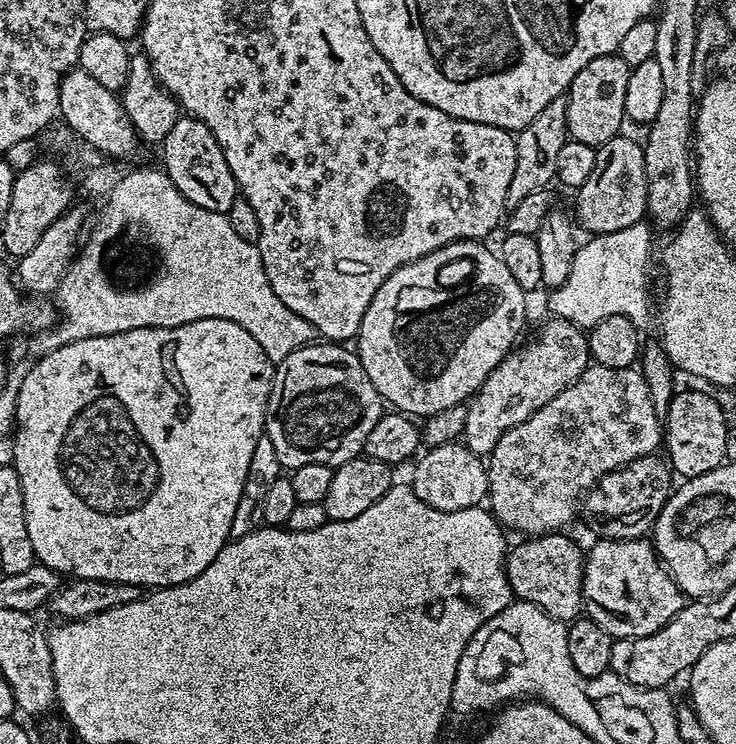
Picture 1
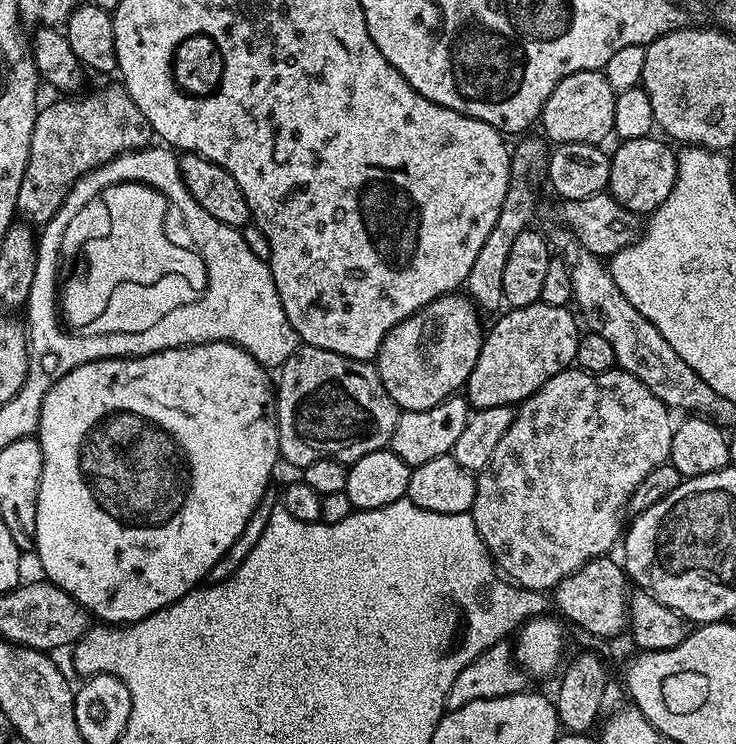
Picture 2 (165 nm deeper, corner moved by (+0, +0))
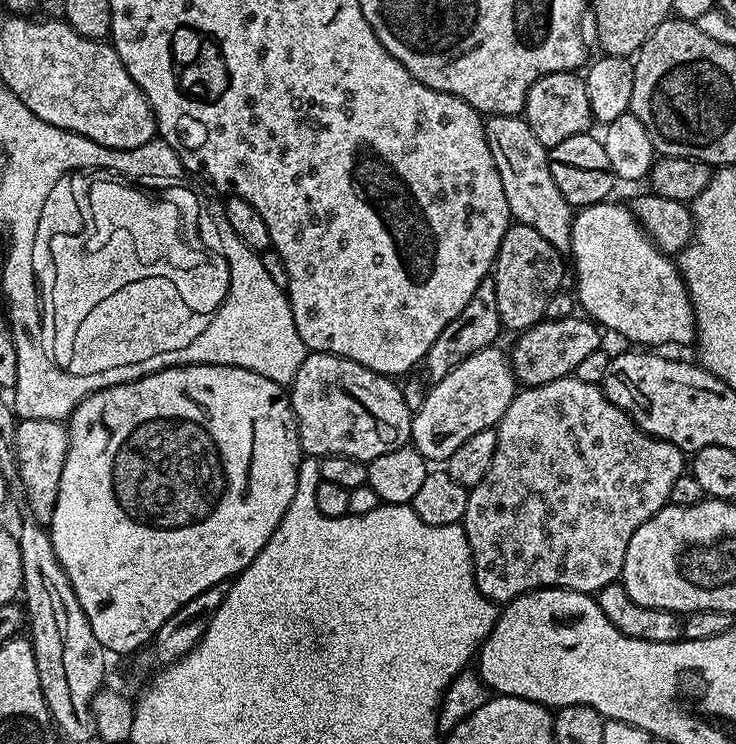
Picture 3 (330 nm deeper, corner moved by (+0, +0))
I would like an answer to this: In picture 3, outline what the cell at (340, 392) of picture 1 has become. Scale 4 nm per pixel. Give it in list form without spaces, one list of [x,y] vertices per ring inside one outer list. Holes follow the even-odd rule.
[[[309,351],[305,355],[302,366],[298,366],[298,374],[292,379],[290,385],[290,399],[292,409],[296,415],[296,425],[300,431],[300,451],[308,458],[323,458],[325,456],[349,456],[355,460],[363,460],[365,462],[378,458],[382,454],[390,454],[390,450],[398,450],[405,447],[412,438],[412,417],[413,409],[409,408],[404,401],[404,393],[401,385],[395,379],[380,375],[379,372],[371,372],[366,366],[362,366],[353,360],[347,360],[341,356],[332,356],[329,352]]]

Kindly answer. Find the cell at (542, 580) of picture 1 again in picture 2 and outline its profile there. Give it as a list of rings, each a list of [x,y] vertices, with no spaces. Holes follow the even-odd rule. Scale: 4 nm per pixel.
[[[607,554],[586,562],[580,569],[574,570],[568,577],[562,578],[554,589],[554,595],[556,595],[556,600],[554,596],[554,608],[557,608],[555,611],[569,625],[571,625],[570,623],[577,624],[582,631],[589,632],[592,636],[601,636],[604,640],[610,639],[611,636],[620,636],[623,632],[625,635],[630,624],[630,581],[628,573],[617,561],[615,564],[611,558],[612,556]]]

